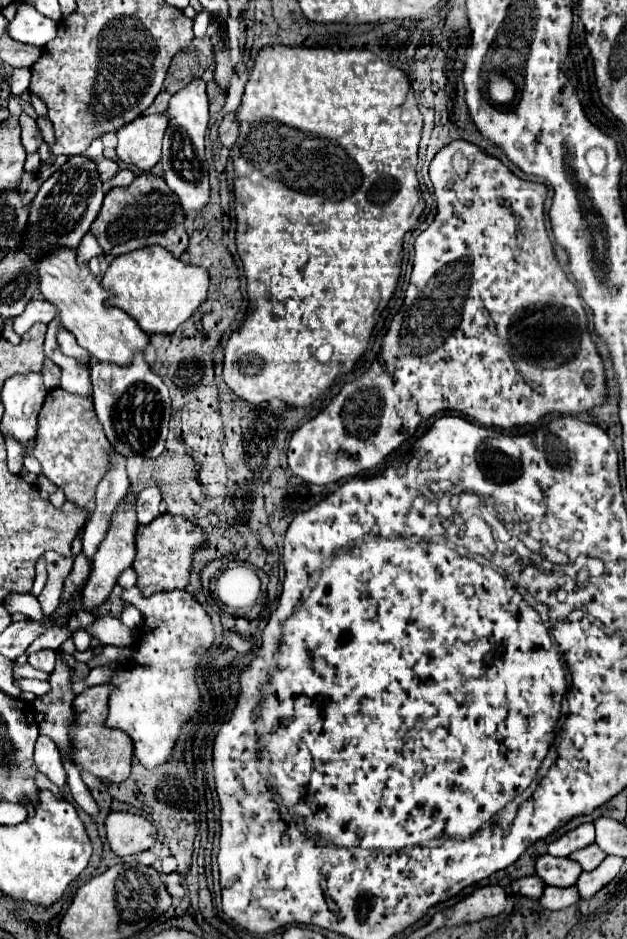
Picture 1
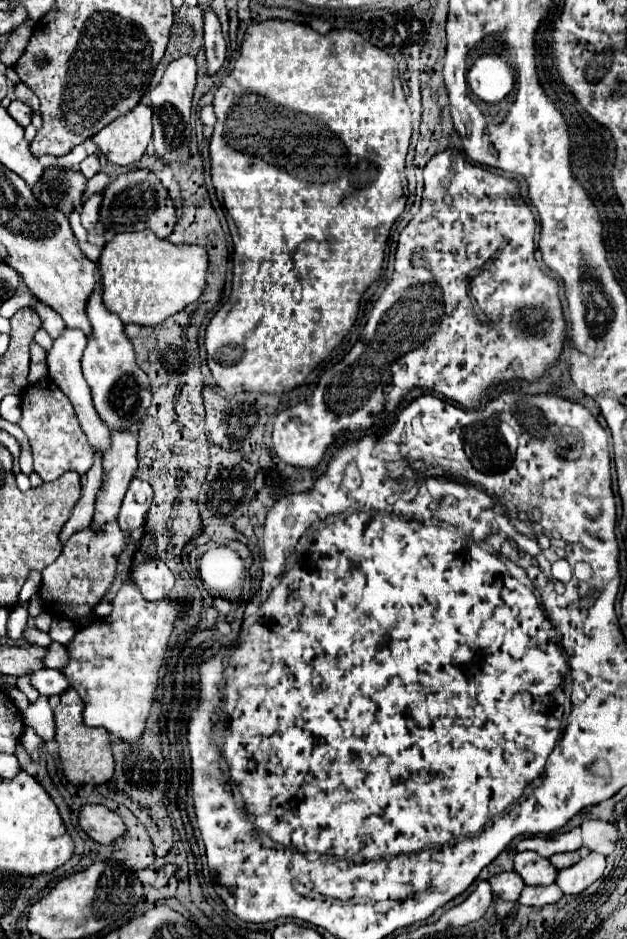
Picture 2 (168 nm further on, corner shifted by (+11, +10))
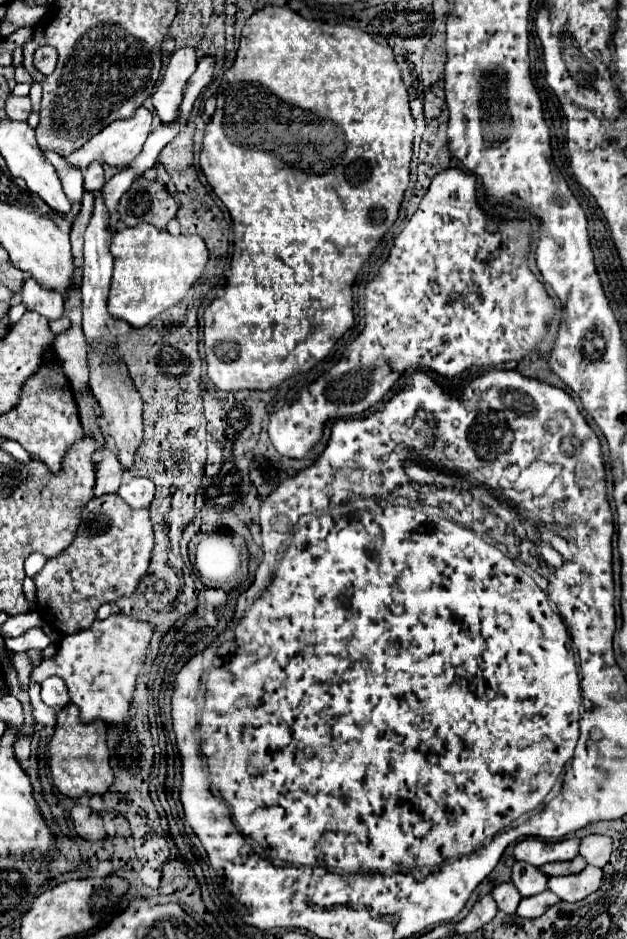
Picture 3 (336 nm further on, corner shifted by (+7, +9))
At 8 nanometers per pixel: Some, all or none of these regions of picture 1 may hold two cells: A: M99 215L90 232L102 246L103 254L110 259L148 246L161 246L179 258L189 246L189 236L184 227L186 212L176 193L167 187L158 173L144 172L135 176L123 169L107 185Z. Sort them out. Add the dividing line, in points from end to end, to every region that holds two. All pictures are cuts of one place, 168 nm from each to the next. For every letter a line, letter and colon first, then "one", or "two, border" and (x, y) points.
A: two, border (135, 176), (126, 186), (118, 185), (108, 188)

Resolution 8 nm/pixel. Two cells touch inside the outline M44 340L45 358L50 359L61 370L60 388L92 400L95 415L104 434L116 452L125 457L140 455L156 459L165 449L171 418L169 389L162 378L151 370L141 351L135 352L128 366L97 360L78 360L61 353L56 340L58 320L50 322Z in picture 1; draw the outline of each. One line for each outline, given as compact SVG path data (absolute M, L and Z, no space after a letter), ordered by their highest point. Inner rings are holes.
M58 320L50 322L44 340L45 358L50 359L61 370L60 388L92 400L91 364L87 360L78 360L61 353L56 340L59 330Z
M138 351L128 366L90 361L91 395L95 415L116 452L125 457L140 455L156 459L165 449L171 400L168 387L144 359L143 352Z

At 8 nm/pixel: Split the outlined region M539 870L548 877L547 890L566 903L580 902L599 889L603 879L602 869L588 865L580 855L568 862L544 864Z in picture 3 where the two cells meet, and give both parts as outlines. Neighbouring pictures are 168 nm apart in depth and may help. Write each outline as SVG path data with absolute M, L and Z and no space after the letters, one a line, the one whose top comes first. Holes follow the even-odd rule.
M578 855L575 856L573 860L568 860L568 862L544 864L539 867L539 870L545 874L545 877L569 876L581 872L587 865L587 861L585 861L582 856Z
M587 865L577 874L548 877L547 890L556 894L562 902L577 903L599 889L602 879L601 868Z

